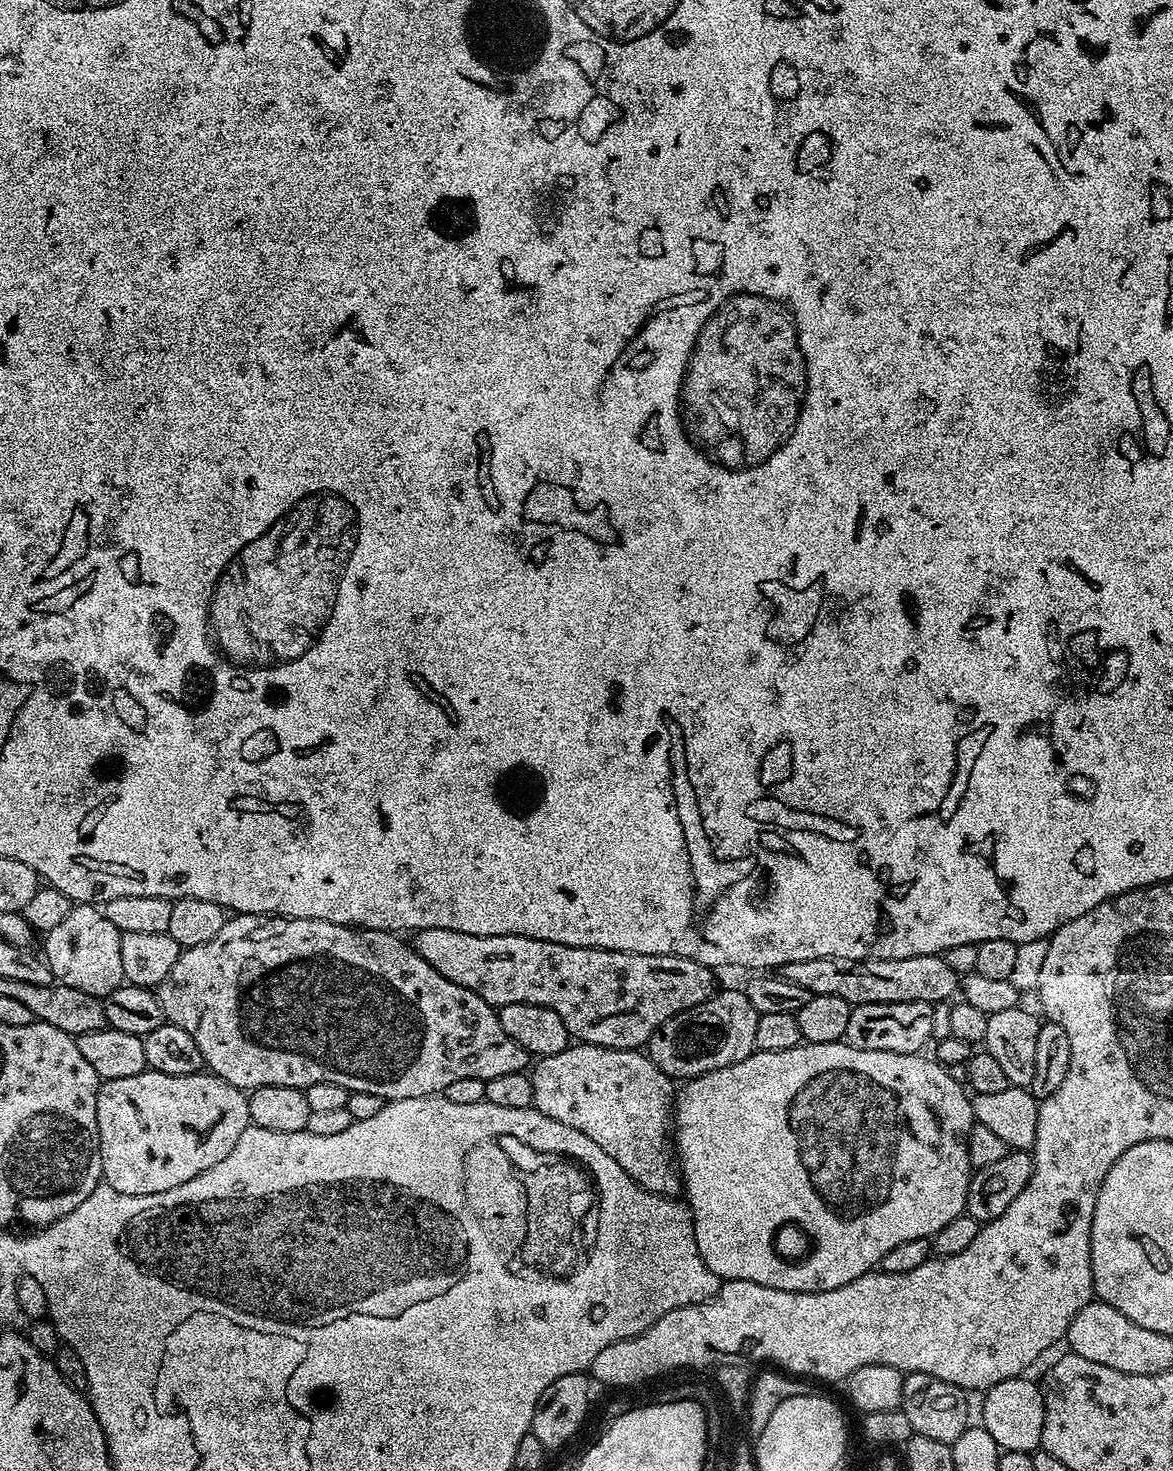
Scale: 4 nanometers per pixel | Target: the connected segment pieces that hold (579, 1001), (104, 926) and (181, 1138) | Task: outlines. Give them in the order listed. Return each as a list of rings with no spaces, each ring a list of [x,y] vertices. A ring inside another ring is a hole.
[[[422,928],[413,936],[416,937],[411,937],[412,947],[415,948],[419,956],[426,958],[426,962],[430,962],[430,966],[434,966],[434,970],[438,970],[438,974],[442,974],[444,978],[450,978],[450,982],[458,982],[458,986],[478,994],[487,1004],[499,1006],[501,1004],[522,1002],[534,1006],[546,1006],[550,1010],[554,1010],[554,1014],[558,1014],[558,1018],[562,1018],[569,1037],[586,1044],[597,1044],[603,1048],[631,1049],[633,1046],[647,1045],[648,1039],[656,1033],[657,1028],[661,1024],[665,1024],[674,1013],[686,1010],[690,1006],[696,1006],[702,1003],[703,1000],[709,1000],[714,994],[714,987],[712,988],[713,969],[681,956],[634,954],[633,952],[619,952],[618,950],[606,950],[605,948],[575,948],[558,942],[535,940],[525,936],[475,936],[474,934],[462,934],[458,930],[442,930],[441,928]]]
[[[88,902],[77,903],[70,914],[66,914],[62,922],[58,922],[58,926],[47,932],[43,940],[43,955],[47,966],[59,983],[74,990],[82,990],[82,994],[101,998],[109,996],[125,983],[122,970],[122,934],[99,907]]]
[[[145,1070],[134,1074],[130,1078],[114,1078],[103,1081],[100,1085],[100,1093],[96,1095],[98,1102],[98,1130],[100,1131],[100,1170],[105,1185],[122,1194],[158,1194],[162,1190],[170,1190],[174,1186],[182,1186],[182,1182],[190,1182],[198,1174],[210,1170],[210,1166],[218,1166],[234,1146],[238,1146],[238,1138],[250,1127],[248,1119],[248,1096],[239,1088],[235,1088],[230,1082],[226,1082],[221,1076],[213,1076],[207,1070],[201,1070],[194,1074],[166,1074],[165,1072],[153,1072]]]

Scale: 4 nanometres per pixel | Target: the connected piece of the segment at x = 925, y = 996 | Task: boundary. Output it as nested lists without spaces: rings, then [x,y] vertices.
[[[943,955],[915,956],[901,960],[843,960],[806,958],[802,962],[782,964],[778,974],[794,986],[802,986],[811,996],[834,994],[846,998],[850,1005],[857,1004],[901,1004],[902,1002],[926,1002],[937,1005],[953,999],[958,992],[958,977],[950,966],[946,966]]]

